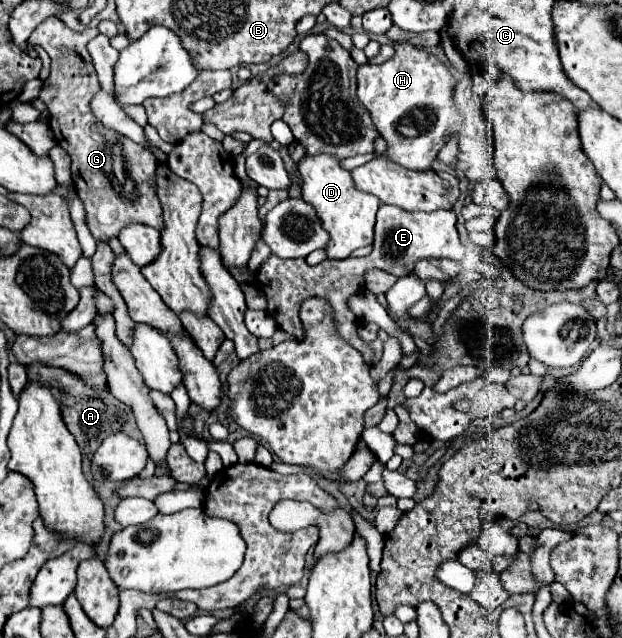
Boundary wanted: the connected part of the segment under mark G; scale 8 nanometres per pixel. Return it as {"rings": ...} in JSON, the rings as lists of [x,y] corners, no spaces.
{"rings":[[[57,17],[45,19],[31,33],[29,43],[41,45],[51,59],[47,87],[43,87],[39,99],[49,109],[49,127],[53,129],[59,145],[71,157],[71,171],[77,195],[85,203],[87,225],[95,239],[107,241],[117,235],[127,223],[145,223],[159,229],[159,199],[155,195],[155,167],[157,159],[125,135],[105,127],[91,111],[91,99],[101,89],[97,73],[93,69],[91,57],[87,53],[87,43],[97,35],[97,31],[87,29],[83,33],[71,31]]]}

